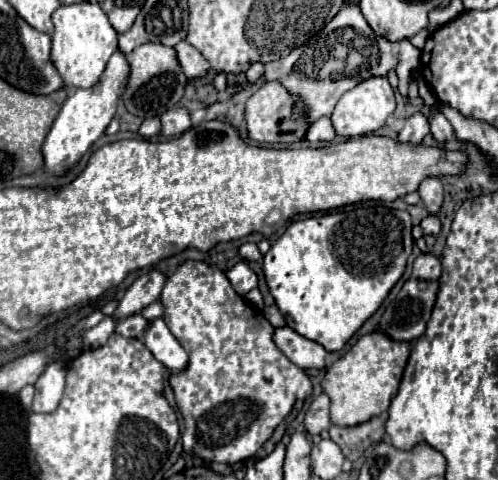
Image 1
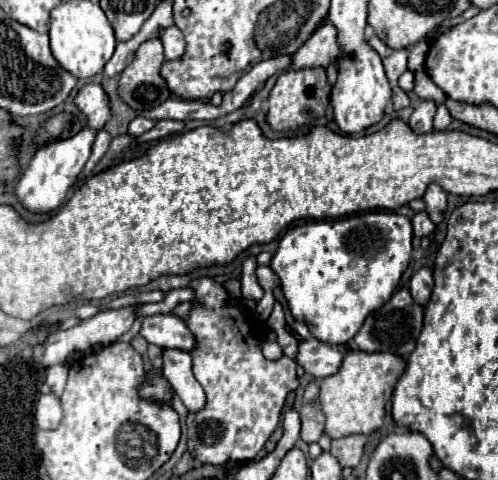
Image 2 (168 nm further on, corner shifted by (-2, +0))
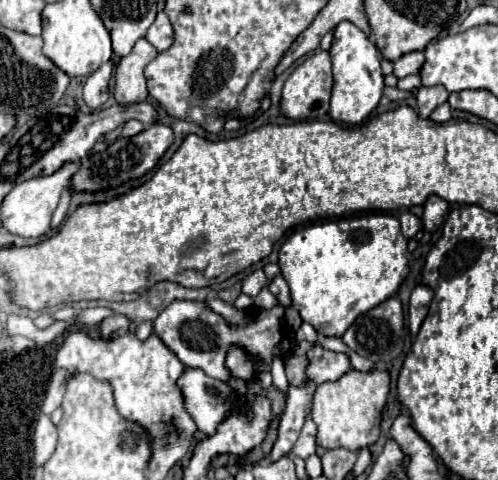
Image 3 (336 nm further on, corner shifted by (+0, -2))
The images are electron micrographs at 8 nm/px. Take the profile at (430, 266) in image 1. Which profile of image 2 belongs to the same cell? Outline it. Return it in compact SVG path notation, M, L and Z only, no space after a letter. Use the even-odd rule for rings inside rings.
M423 266L421 270L417 270L411 276L409 288L411 288L411 294L413 294L415 302L427 304L429 298L431 298L431 290L433 290L433 272L431 272L431 268Z

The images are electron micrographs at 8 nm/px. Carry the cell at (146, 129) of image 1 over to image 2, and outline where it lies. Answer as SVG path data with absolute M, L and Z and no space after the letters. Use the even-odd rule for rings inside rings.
M137 116L137 118L129 124L129 134L131 134L131 136L141 136L143 132L151 130L153 126L155 126L155 120L149 120L149 118L145 118L145 116Z

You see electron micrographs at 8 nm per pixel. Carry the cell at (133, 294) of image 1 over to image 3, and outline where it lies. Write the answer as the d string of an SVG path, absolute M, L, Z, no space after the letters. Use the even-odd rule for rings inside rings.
M113 314L101 322L103 338L117 338L129 330L129 318L125 314Z

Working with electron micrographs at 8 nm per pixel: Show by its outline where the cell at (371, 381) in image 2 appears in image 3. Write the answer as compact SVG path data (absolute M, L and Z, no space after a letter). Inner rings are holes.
M385 370L373 372L347 372L337 382L319 384L313 396L311 418L317 424L317 446L331 448L347 448L359 452L365 446L371 446L379 438L379 422L381 412L389 394L389 374Z

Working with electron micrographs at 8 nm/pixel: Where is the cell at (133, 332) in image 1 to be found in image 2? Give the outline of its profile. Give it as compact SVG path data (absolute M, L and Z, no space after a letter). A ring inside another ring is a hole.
M173 314L145 316L141 324L141 336L159 348L181 348L189 352L195 346L195 338L191 338L183 318Z

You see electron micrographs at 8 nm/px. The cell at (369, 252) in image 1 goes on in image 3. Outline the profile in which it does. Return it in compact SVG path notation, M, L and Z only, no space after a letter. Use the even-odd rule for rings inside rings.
M369 214L361 218L339 218L295 230L279 252L279 268L291 288L293 306L299 310L303 322L311 324L319 334L341 336L361 312L367 312L397 294L401 282L409 274L409 260L405 256L407 246L408 240L401 234L395 216Z

